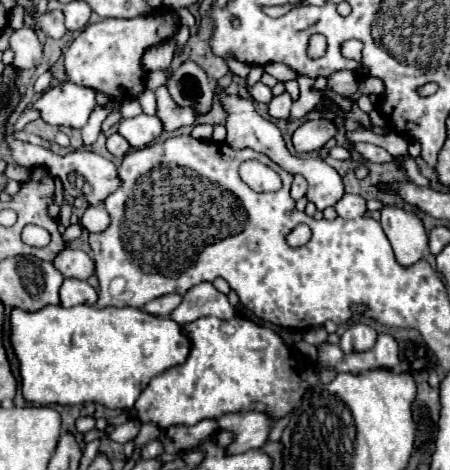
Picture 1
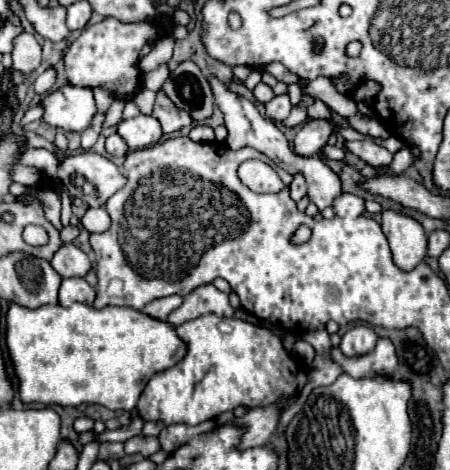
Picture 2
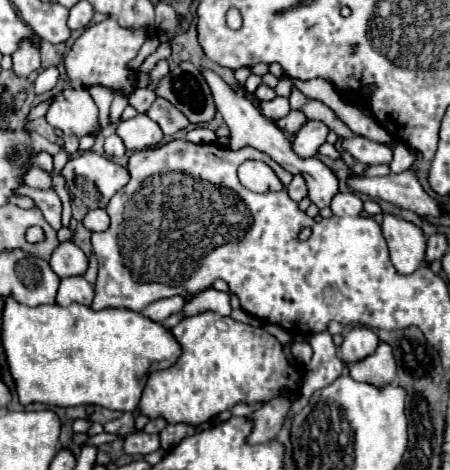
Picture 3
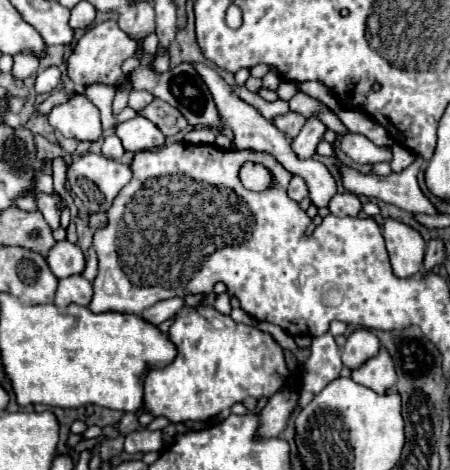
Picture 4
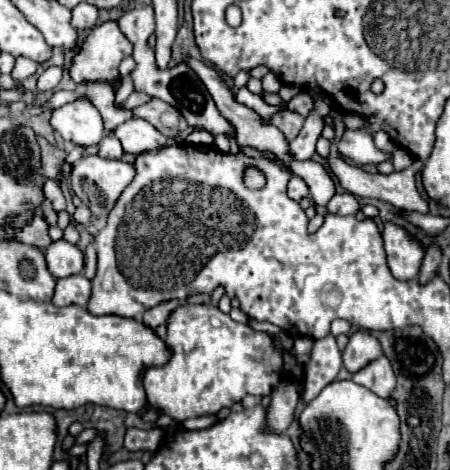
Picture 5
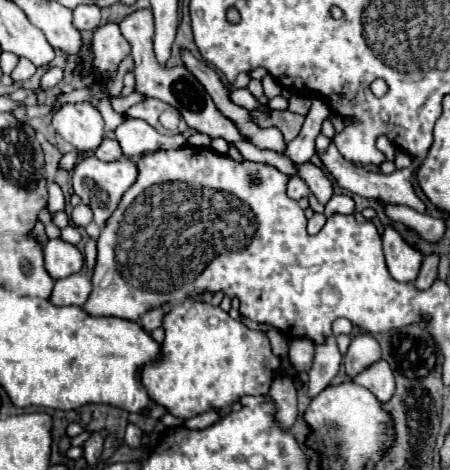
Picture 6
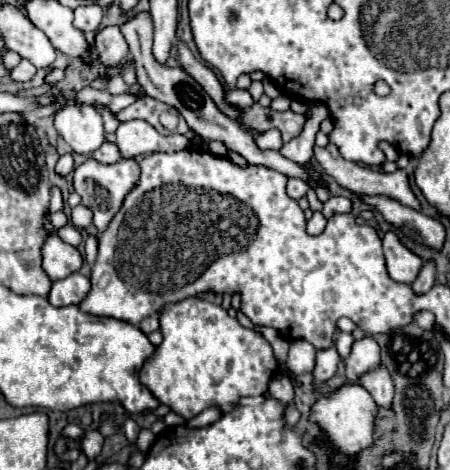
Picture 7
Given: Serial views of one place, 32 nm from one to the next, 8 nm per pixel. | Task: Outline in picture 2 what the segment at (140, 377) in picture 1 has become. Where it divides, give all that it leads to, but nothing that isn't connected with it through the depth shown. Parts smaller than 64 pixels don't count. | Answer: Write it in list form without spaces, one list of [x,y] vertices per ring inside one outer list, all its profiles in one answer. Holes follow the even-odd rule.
[[[14,302],[6,312],[6,346],[18,378],[18,392],[24,404],[40,402],[46,406],[78,406],[100,404],[110,410],[134,410],[144,390],[144,384],[164,368],[172,368],[184,356],[184,342],[176,336],[176,328],[162,320],[152,320],[144,312],[132,308],[108,306],[96,310],[86,304],[72,304],[68,308],[40,306],[24,308]]]

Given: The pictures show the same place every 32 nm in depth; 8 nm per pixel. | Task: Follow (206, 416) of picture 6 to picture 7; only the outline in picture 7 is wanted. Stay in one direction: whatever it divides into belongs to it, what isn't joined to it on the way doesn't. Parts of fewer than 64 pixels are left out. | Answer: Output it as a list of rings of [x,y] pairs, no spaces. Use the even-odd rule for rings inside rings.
[[[213,406],[206,409],[198,416],[188,420],[186,425],[190,426],[190,428],[202,428],[215,422],[221,415],[221,409]]]

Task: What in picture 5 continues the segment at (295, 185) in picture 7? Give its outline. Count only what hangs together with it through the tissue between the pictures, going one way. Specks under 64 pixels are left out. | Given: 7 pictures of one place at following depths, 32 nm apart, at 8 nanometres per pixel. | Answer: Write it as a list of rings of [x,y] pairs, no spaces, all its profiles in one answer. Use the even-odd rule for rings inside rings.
[[[292,176],[288,182],[288,196],[292,200],[302,200],[304,196],[308,196],[308,186],[300,176]]]

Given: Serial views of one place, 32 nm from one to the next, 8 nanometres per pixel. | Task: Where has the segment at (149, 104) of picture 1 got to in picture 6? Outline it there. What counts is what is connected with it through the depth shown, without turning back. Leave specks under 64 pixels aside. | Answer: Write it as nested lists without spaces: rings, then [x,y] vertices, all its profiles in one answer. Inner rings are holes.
[[[132,92],[132,94],[128,94],[128,96],[108,96],[108,98],[110,98],[110,104],[112,104],[112,108],[114,108],[116,112],[124,112],[124,110],[128,110],[132,104],[144,100],[144,96],[142,96],[140,92]]]

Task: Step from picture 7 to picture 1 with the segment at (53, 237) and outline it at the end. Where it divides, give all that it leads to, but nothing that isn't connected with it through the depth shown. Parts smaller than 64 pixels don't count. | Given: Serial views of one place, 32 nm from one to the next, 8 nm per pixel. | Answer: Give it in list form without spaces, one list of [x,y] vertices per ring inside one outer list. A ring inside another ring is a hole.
[[[66,246],[62,252],[58,252],[52,264],[56,266],[58,272],[62,272],[64,278],[86,280],[90,274],[94,274],[92,258],[86,252],[76,250],[72,246]]]

